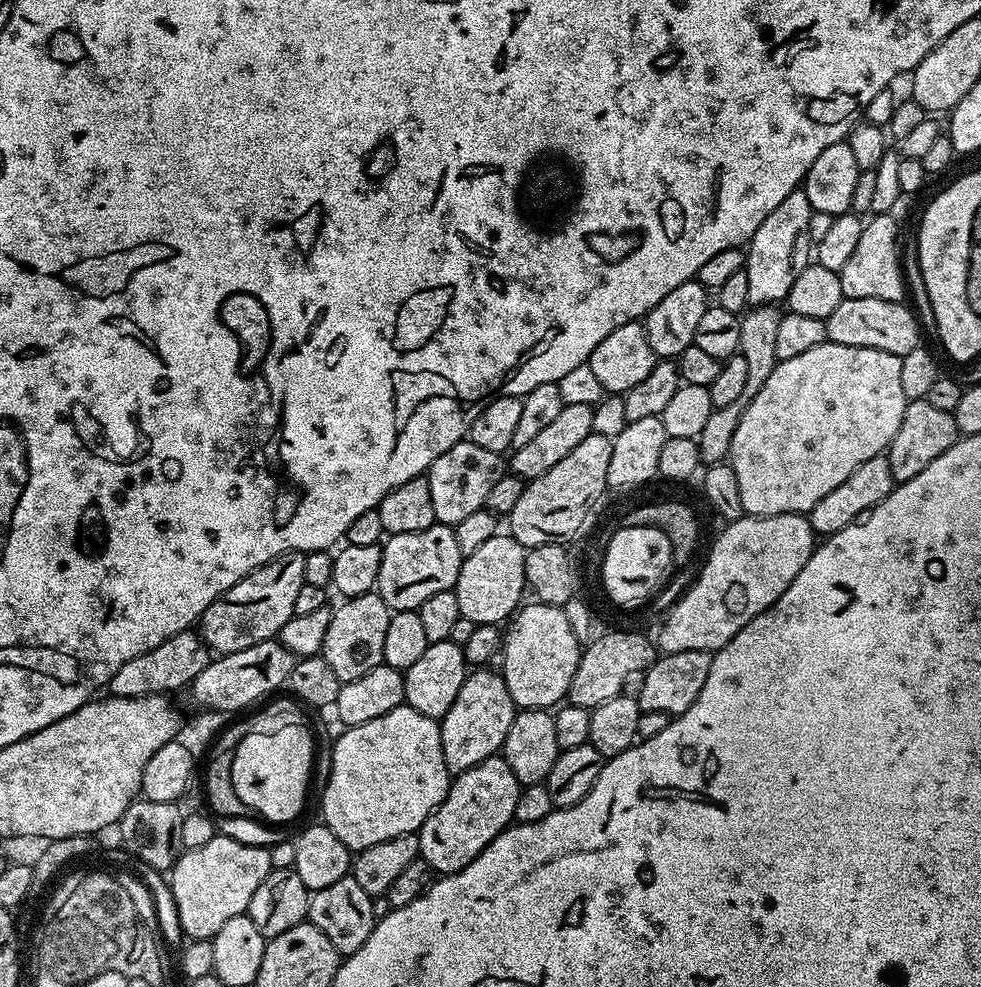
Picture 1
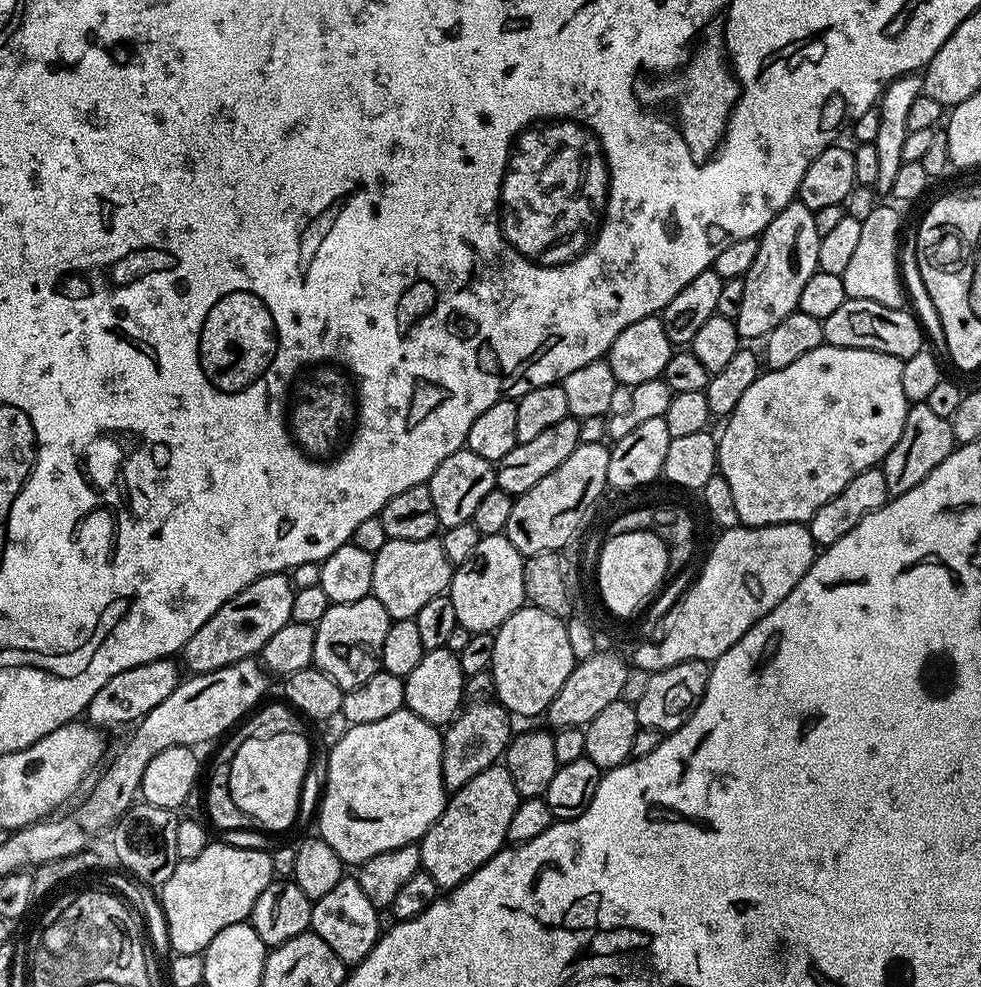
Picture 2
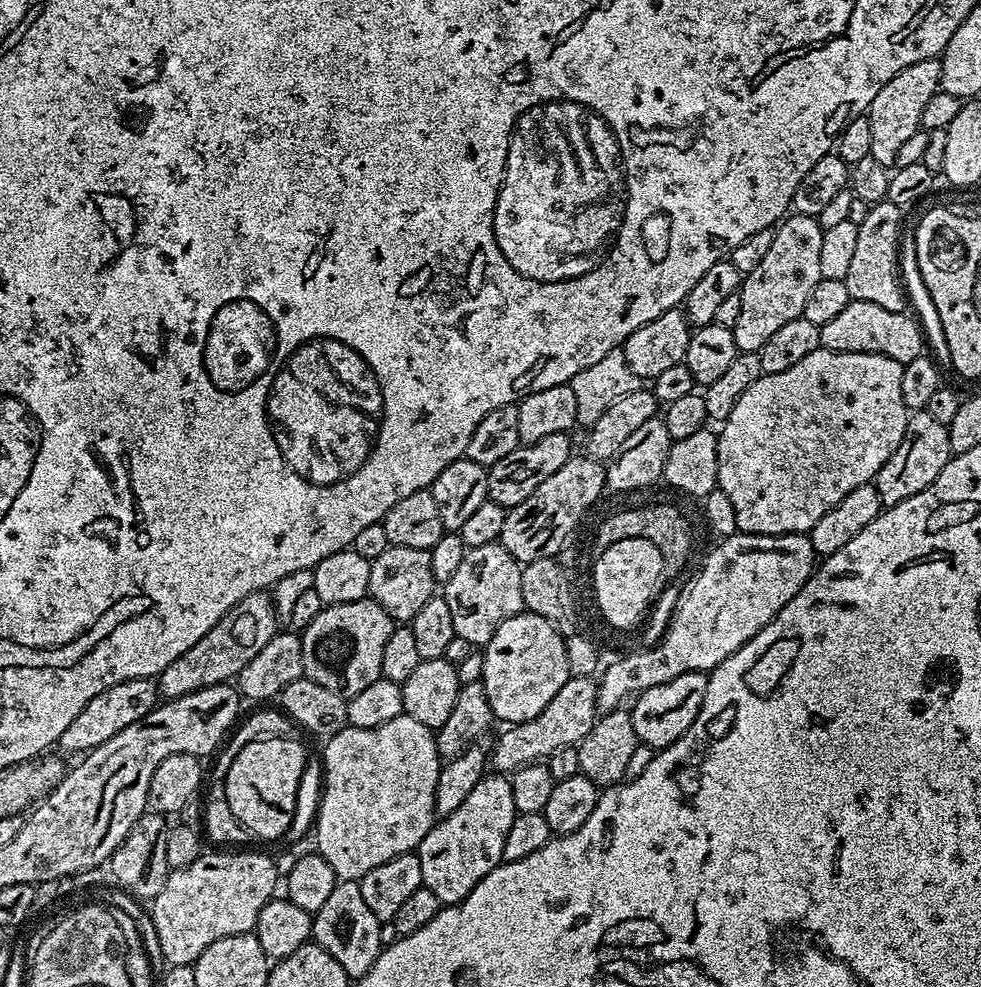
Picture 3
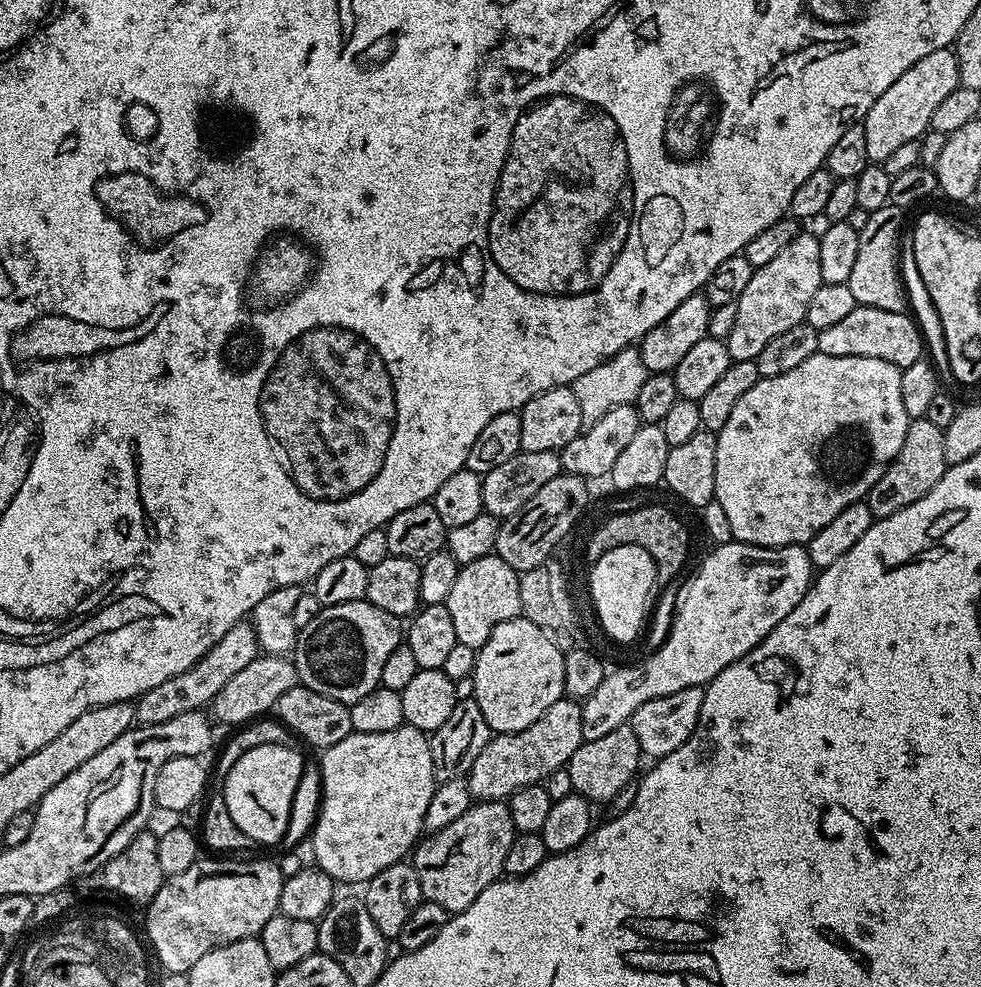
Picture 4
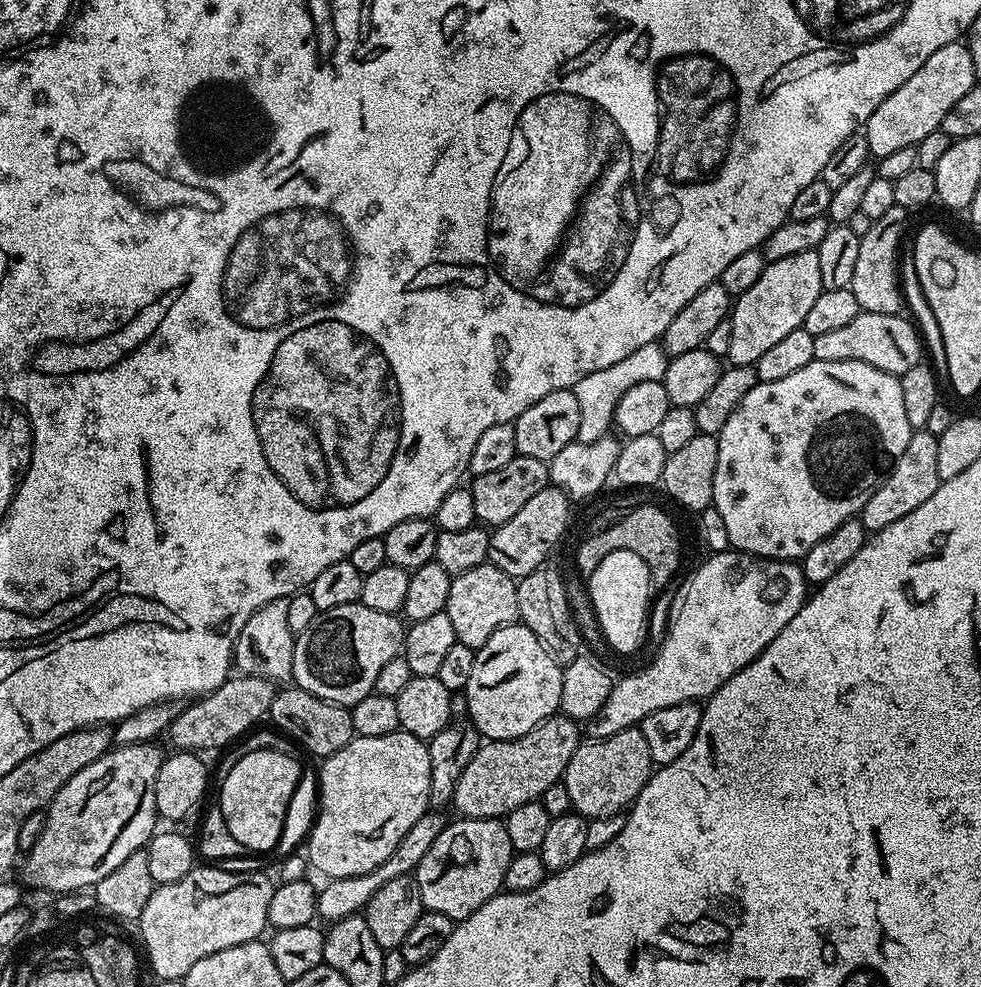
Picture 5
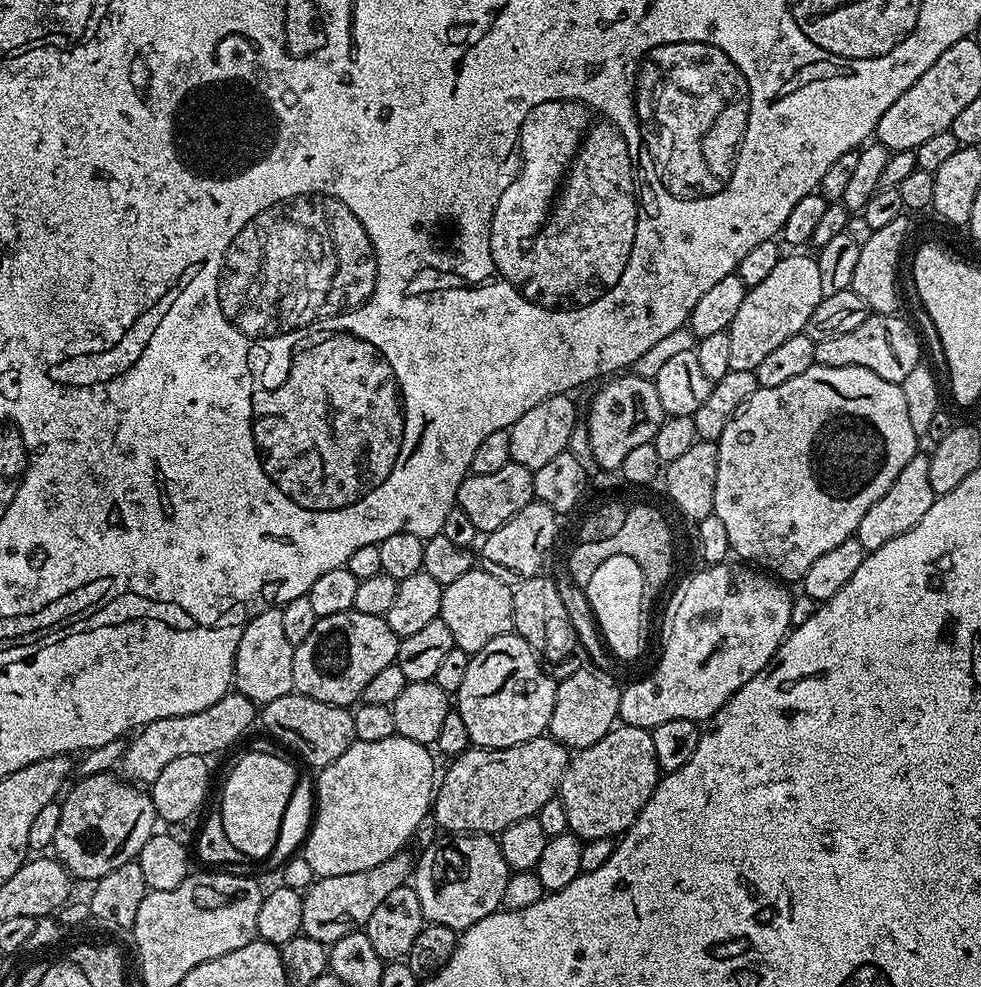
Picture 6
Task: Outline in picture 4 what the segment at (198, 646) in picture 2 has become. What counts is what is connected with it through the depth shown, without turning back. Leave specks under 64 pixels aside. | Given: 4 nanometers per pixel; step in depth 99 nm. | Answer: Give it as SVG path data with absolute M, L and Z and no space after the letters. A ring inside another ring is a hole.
M241 622L230 626L226 634L202 657L194 666L188 670L182 670L182 674L174 674L174 678L166 678L158 686L153 686L151 690L146 690L146 694L137 696L134 703L136 706L136 724L154 726L158 722L170 722L170 718L178 718L178 714L187 712L198 712L207 709L213 698L234 678L234 674L246 666L260 652L260 644L256 641L256 631L251 622Z

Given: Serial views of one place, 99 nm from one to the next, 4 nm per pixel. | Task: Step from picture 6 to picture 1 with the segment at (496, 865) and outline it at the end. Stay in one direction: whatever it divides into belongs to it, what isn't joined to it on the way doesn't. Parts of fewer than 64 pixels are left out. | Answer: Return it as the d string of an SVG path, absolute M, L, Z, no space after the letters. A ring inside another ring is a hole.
M500 754L459 773L449 783L444 801L420 827L419 859L426 861L436 874L457 872L470 866L470 862L474 862L474 858L478 858L478 854L482 854L482 850L486 850L486 846L513 823L512 815L521 787L518 778L514 778L514 770L510 770Z

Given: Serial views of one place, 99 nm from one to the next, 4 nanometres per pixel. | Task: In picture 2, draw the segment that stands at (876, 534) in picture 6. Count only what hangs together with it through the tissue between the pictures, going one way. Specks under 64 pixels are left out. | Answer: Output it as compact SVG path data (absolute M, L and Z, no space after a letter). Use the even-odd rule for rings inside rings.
M927 402L913 403L906 414L898 442L894 442L890 454L886 454L882 462L889 497L901 496L906 494L906 490L914 490L914 486L918 486L918 482L922 482L922 478L926 478L926 474L930 474L930 470L934 470L938 462L946 459L955 447L957 443L952 433L951 420L934 414Z

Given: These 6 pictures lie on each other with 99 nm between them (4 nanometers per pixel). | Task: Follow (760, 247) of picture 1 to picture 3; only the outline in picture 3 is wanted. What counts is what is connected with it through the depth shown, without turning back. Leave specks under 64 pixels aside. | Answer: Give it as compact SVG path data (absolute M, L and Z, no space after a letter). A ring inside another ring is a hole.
M788 214L775 225L770 250L763 255L762 262L743 277L738 289L742 314L738 314L738 322L732 328L737 352L759 352L766 338L771 338L786 322L803 316L806 297L821 279L818 250L822 247L823 233L815 216Z

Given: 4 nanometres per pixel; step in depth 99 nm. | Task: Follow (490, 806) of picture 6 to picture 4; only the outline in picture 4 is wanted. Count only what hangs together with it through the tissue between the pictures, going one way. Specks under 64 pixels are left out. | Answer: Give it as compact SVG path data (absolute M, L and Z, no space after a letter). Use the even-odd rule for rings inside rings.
M561 698L538 718L538 722L530 722L526 730L502 732L491 737L466 775L470 794L477 801L507 801L520 788L541 783L554 774L554 770L565 767L574 750L583 743L580 704L572 698Z

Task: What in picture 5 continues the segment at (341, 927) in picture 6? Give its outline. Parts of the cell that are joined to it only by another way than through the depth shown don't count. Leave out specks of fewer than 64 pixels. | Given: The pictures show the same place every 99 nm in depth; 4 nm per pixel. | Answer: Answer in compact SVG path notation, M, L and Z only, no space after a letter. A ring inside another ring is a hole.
M429 810L422 818L418 818L418 822L414 822L414 826L410 826L410 830L406 830L406 838L402 838L402 842L398 842L394 854L390 858L386 858L386 862L382 862L382 866L378 866L361 876L328 880L325 883L325 888L321 887L316 897L317 917L321 921L324 919L328 920L327 922L335 922L347 916L363 913L370 900L374 898L374 894L378 894L378 890L382 890L382 886L386 886L386 882L399 876L415 873L418 862L422 862L426 850L430 850L430 846L434 846L434 838L438 838L438 834L442 834L444 829L445 817L440 817L436 812L439 811Z

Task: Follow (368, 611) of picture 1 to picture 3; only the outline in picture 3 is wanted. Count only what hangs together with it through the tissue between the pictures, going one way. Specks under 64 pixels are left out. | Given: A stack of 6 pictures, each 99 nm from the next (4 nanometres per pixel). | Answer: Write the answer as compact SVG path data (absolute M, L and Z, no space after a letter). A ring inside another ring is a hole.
M371 598L330 604L320 611L310 626L302 629L302 666L308 679L334 690L342 697L359 694L370 682L381 679L382 650L394 627L391 616Z

